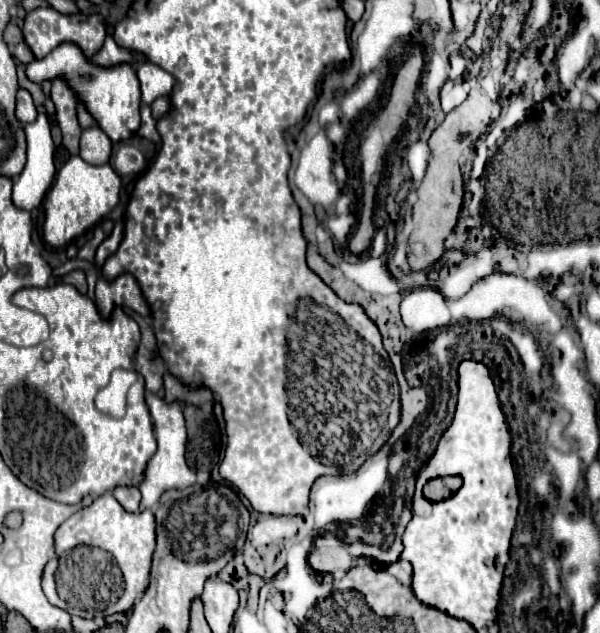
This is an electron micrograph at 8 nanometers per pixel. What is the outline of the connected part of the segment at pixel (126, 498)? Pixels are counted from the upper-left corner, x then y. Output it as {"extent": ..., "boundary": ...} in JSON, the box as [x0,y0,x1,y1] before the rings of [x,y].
{"extent":[114,486,140,512],"boundary":[[[118,486],[114,490],[114,498],[128,508],[128,512],[136,512],[138,504],[140,504],[140,490],[136,486]]]}

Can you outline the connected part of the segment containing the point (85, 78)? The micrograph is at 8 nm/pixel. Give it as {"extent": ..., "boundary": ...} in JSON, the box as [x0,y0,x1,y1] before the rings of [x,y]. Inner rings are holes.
{"extent":[26,42,140,142],"boundary":[[[62,42],[58,48],[54,48],[46,58],[32,60],[26,66],[26,76],[34,84],[42,84],[46,80],[54,82],[56,78],[62,78],[68,88],[76,94],[78,102],[86,106],[86,110],[92,114],[96,124],[106,132],[106,136],[112,142],[122,142],[132,138],[140,128],[140,82],[136,68],[132,64],[116,64],[116,66],[98,66],[92,64],[82,48],[72,42]]]}

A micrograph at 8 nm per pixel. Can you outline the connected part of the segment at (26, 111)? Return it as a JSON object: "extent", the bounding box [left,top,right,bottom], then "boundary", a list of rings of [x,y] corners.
{"extent":[16,88,36,124],"boundary":[[[22,88],[16,94],[16,118],[22,124],[28,124],[28,120],[36,120],[36,106],[32,102],[32,96]]]}

